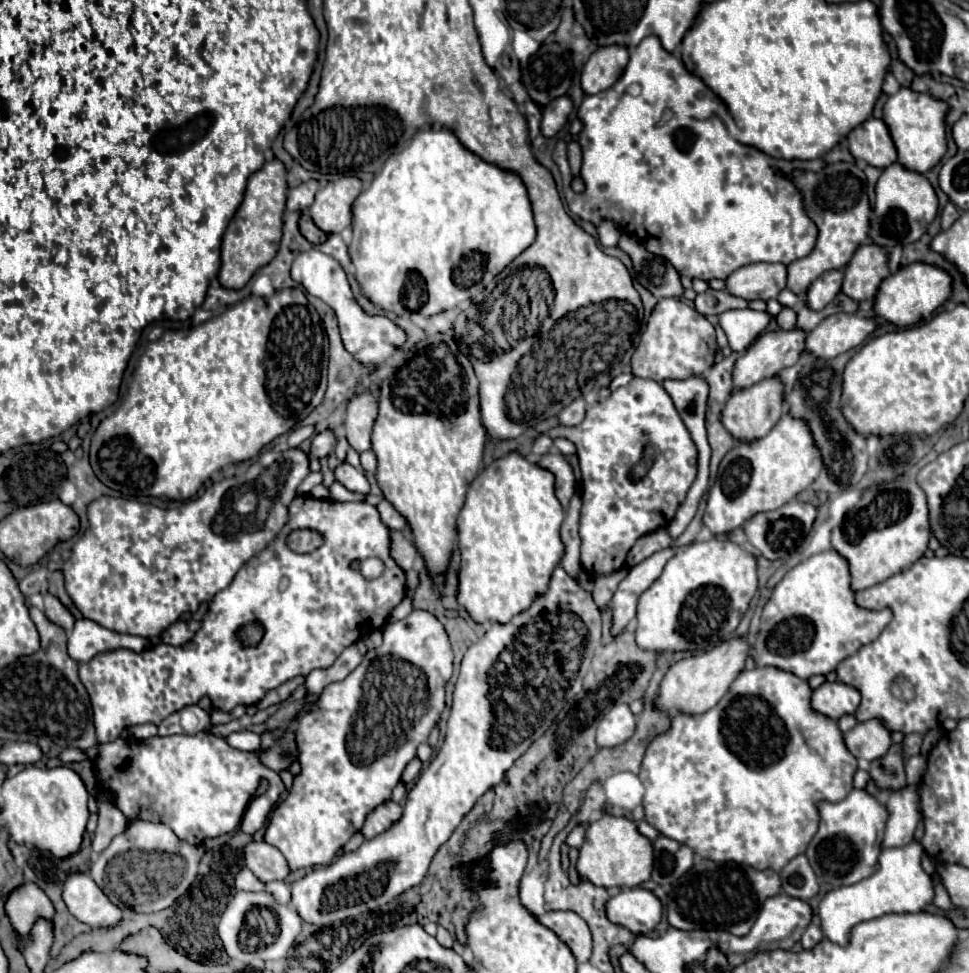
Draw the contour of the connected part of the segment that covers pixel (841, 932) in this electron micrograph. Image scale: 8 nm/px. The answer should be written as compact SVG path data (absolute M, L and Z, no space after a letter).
M911 841L905 847L897 849L883 849L879 859L879 869L853 885L837 887L829 891L819 905L821 929L825 921L825 937L837 945L847 945L851 937L851 929L857 923L871 921L889 913L917 913L923 911L935 897L931 877L921 867L923 847L919 841Z

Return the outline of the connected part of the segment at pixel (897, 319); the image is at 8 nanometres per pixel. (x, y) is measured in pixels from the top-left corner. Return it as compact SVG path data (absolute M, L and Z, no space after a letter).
M911 263L897 269L887 279L883 279L881 289L875 301L875 315L881 315L885 321L895 323L897 327L911 327L929 319L949 297L951 297L951 275L929 263Z

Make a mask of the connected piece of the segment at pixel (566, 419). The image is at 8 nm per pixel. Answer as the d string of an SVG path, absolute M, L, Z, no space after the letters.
M579 397L559 413L559 423L561 425L577 425L583 421L583 417L585 417L585 399Z

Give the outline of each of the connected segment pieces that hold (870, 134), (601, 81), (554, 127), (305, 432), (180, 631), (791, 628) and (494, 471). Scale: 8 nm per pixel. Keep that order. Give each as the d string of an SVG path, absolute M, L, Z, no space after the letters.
M867 119L849 135L849 151L857 161L885 169L897 161L897 149L883 119Z
M599 47L583 67L581 87L587 95L609 89L625 71L629 63L627 47Z
M563 95L561 99L553 99L553 103L549 103L549 107L543 107L541 133L545 137L553 137L567 123L571 109L573 109L573 101L567 95Z
M297 426L289 433L288 445L289 447L297 447L299 443L309 439L311 435L313 435L313 426Z
M177 621L173 625L169 625L163 633L161 633L161 641L169 643L169 645L183 645L193 637L193 633L187 629L187 625L183 621Z
M829 549L795 565L777 583L771 599L763 607L761 631L751 657L759 667L769 665L791 671L801 679L827 675L845 657L877 639L891 619L893 613L889 609L869 611L857 607L849 565L835 549Z
M517 451L487 465L471 483L467 501L459 513L459 605L463 605L477 623L507 623L517 613L525 611L537 595L547 591L551 573L563 557L563 541L559 537L563 519L565 511L555 497L555 475L551 471L527 461Z

